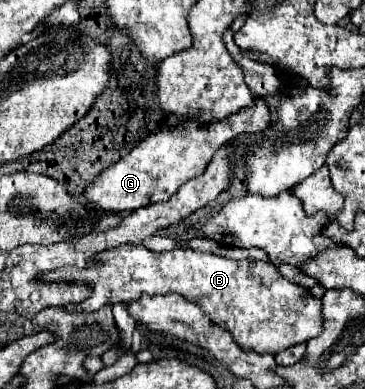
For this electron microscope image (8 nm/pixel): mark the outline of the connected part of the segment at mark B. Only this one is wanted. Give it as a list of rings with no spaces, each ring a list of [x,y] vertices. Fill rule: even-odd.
[[[121,245],[117,249],[109,249],[109,251],[101,251],[101,253],[93,255],[83,269],[75,269],[75,267],[55,269],[51,273],[43,273],[39,279],[43,279],[45,283],[87,285],[91,289],[91,297],[87,297],[85,301],[75,303],[75,305],[73,303],[63,305],[67,311],[75,311],[75,313],[93,313],[93,311],[101,309],[103,305],[115,305],[115,303],[127,303],[127,301],[139,299],[143,293],[147,293],[147,295],[179,293],[185,299],[199,305],[201,311],[215,325],[229,331],[233,335],[235,343],[243,351],[275,355],[297,343],[305,343],[307,339],[317,337],[323,329],[321,301],[311,297],[305,287],[287,281],[273,263],[265,263],[265,261],[253,261],[253,259],[233,261],[233,259],[225,259],[225,257],[211,255],[211,253],[197,253],[191,249],[171,249],[171,251],[155,253],[143,245]]]

